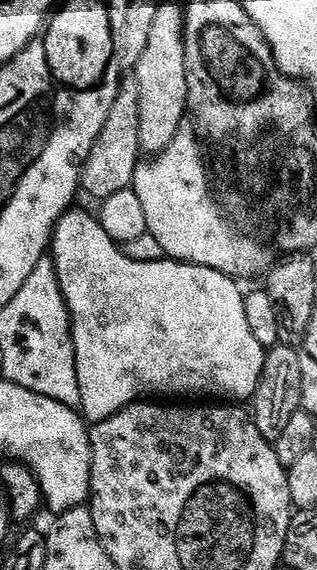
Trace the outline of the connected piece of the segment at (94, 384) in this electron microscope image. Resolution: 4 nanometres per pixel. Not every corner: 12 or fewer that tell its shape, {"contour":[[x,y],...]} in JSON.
{"contour":[[66,211],[51,265],[80,414],[245,405],[267,348],[238,280],[135,261]]}

